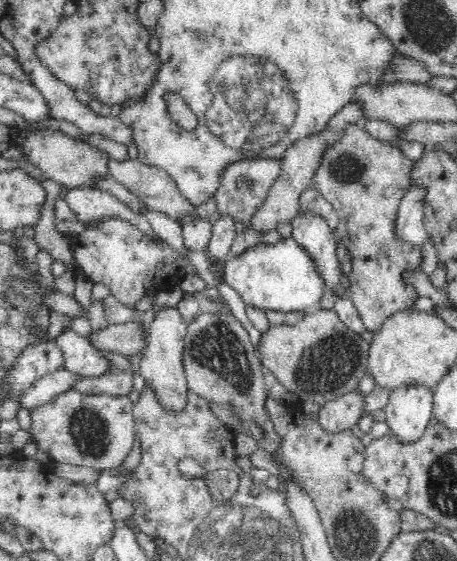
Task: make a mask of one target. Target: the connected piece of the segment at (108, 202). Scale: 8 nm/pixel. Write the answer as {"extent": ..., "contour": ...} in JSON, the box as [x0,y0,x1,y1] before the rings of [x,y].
{"extent":[59,186,155,239],"contour":[[[81,186],[69,188],[59,198],[68,203],[75,221],[91,223],[91,221],[95,221],[99,217],[117,216],[137,226],[139,230],[145,232],[145,235],[148,235],[148,239],[153,239],[155,235],[150,223],[145,217],[136,215],[133,211],[130,211],[109,191]]]}

